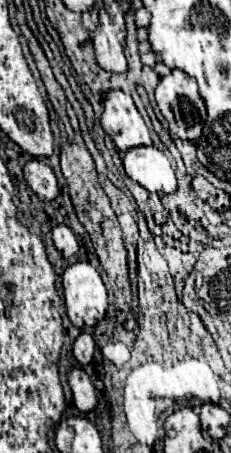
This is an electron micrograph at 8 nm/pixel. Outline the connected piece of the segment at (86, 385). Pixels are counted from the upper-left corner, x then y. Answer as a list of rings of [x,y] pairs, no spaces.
[[[72,368],[68,372],[68,384],[72,388],[74,404],[80,412],[90,412],[96,406],[96,388],[82,368]]]

